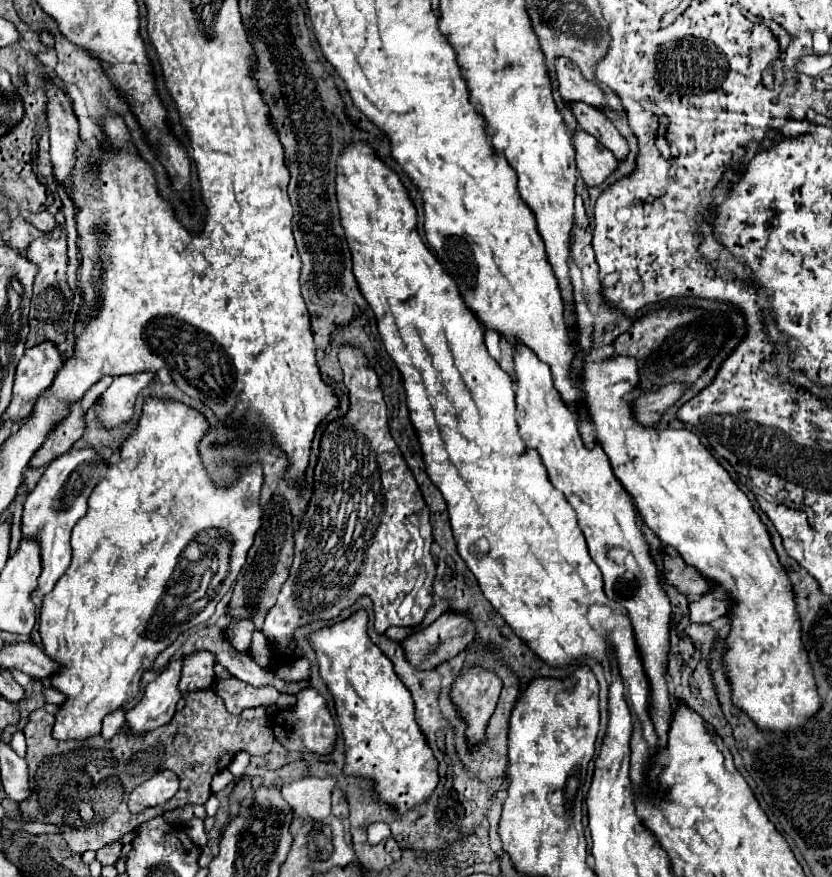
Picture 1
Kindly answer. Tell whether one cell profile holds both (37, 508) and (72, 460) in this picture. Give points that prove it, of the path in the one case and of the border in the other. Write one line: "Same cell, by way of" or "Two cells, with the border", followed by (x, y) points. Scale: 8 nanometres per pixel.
Same cell, by way of (41, 510), (44, 501), (51, 492)

